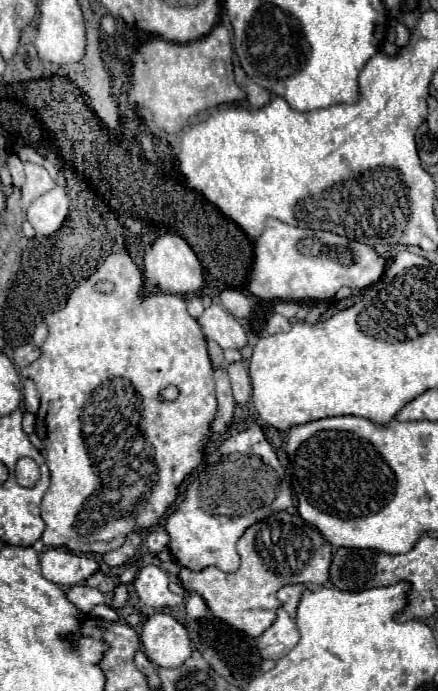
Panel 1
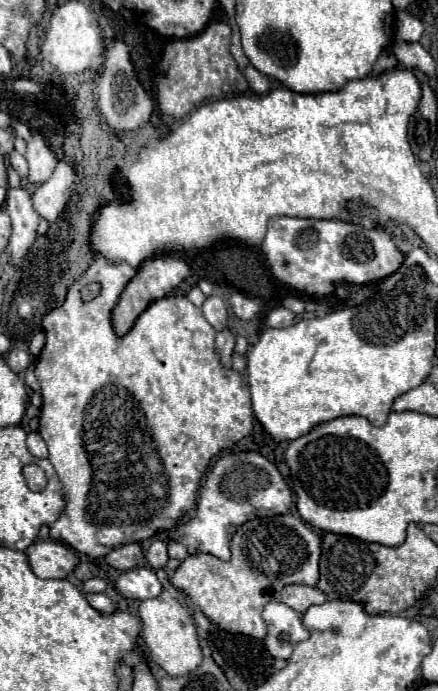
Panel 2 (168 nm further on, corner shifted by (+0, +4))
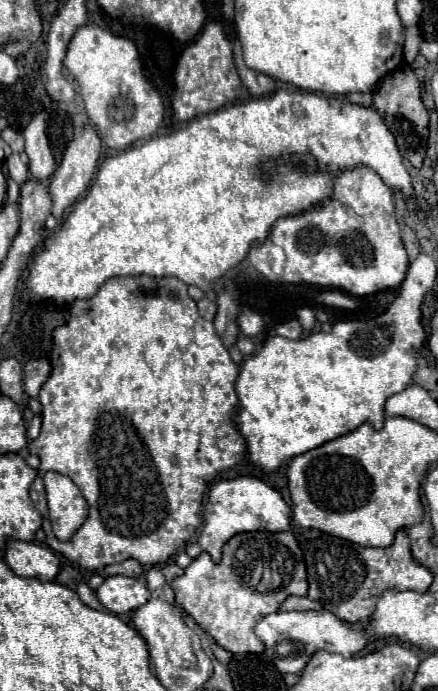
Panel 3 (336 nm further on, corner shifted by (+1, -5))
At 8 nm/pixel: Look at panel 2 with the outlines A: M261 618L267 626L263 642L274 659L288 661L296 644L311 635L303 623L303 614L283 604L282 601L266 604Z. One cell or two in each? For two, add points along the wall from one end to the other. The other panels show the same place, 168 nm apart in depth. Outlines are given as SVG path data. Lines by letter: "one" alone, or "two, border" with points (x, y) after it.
A: one

